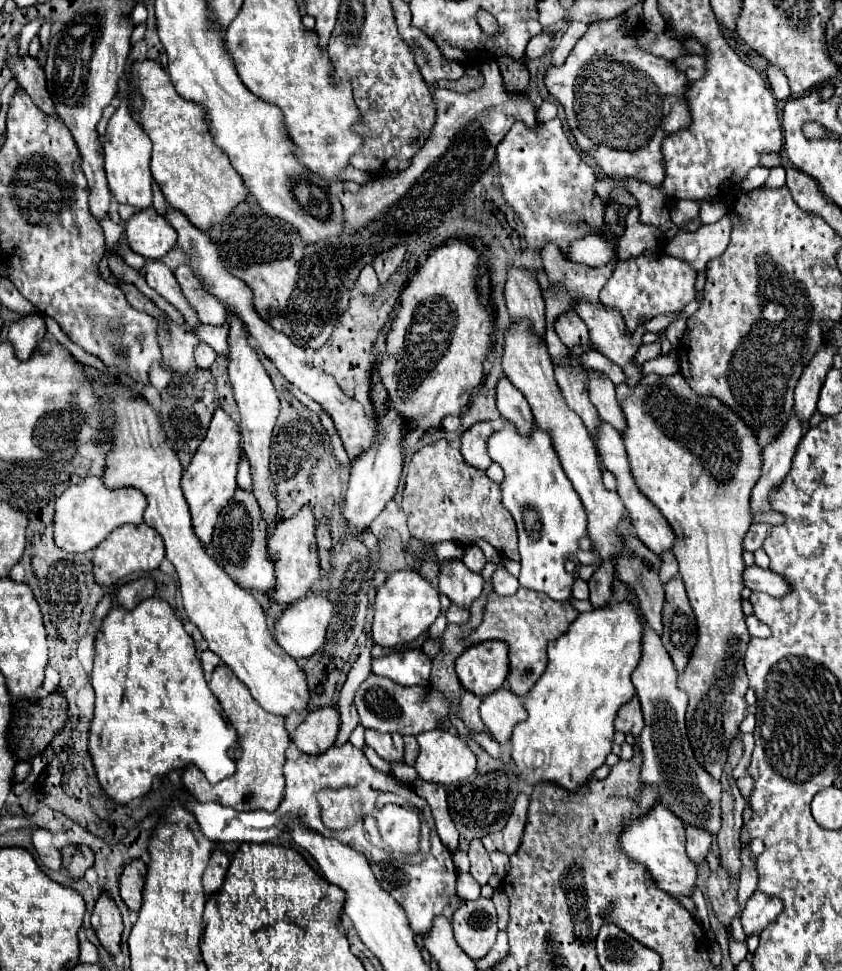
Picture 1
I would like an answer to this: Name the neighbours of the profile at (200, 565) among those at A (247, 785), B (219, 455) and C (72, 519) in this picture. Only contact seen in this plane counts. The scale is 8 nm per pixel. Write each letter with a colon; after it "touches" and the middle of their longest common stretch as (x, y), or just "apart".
A: touches (250, 692)
B: touches (190, 512)
C: touches (131, 488)

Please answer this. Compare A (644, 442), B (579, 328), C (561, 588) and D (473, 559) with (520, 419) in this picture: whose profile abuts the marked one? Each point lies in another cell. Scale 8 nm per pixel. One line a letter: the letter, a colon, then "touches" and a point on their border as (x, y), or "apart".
A: apart
B: apart
C: touches (519, 433)
D: apart

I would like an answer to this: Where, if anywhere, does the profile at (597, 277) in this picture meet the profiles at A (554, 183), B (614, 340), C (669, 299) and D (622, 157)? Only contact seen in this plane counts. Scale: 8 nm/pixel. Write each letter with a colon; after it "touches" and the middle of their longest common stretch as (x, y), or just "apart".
A: touches (557, 250)
B: touches (585, 300)
C: touches (606, 282)
D: apart

